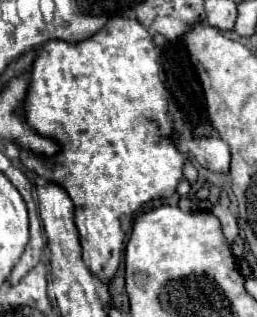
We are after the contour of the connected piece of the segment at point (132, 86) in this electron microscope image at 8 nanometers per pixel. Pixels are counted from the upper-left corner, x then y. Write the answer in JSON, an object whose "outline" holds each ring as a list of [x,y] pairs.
{"outline":[[[111,17],[103,29],[99,29],[93,37],[83,39],[79,43],[67,43],[67,41],[61,41],[61,39],[47,41],[45,47],[41,49],[37,61],[33,63],[33,69],[31,69],[31,87],[29,87],[27,99],[25,99],[25,117],[27,117],[27,123],[39,135],[45,135],[49,139],[55,139],[61,145],[61,151],[55,157],[51,157],[51,163],[47,163],[47,157],[45,155],[37,155],[33,151],[21,151],[21,163],[27,169],[35,169],[35,173],[39,177],[43,177],[45,181],[51,181],[51,183],[61,185],[69,193],[69,197],[75,203],[75,221],[77,221],[77,229],[79,229],[79,235],[81,235],[83,261],[93,271],[93,275],[99,277],[105,285],[111,283],[111,279],[115,277],[115,273],[117,273],[117,269],[119,269],[119,265],[122,262],[126,236],[132,229],[135,211],[141,205],[145,205],[147,201],[171,197],[175,193],[179,181],[183,179],[183,165],[187,161],[185,155],[177,149],[177,145],[171,139],[175,121],[173,121],[173,115],[169,113],[169,107],[167,107],[167,91],[165,91],[165,85],[159,79],[159,63],[157,63],[157,51],[155,51],[153,37],[149,35],[149,31],[137,19]]]}

